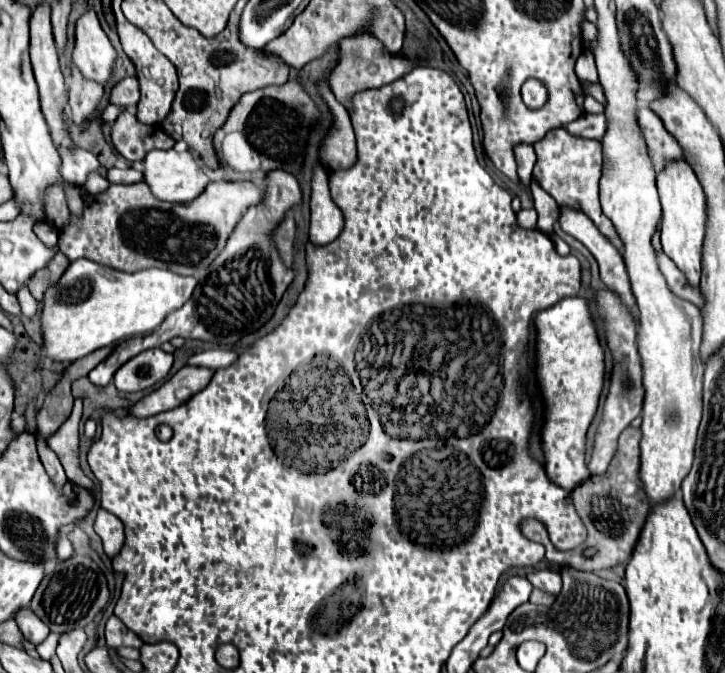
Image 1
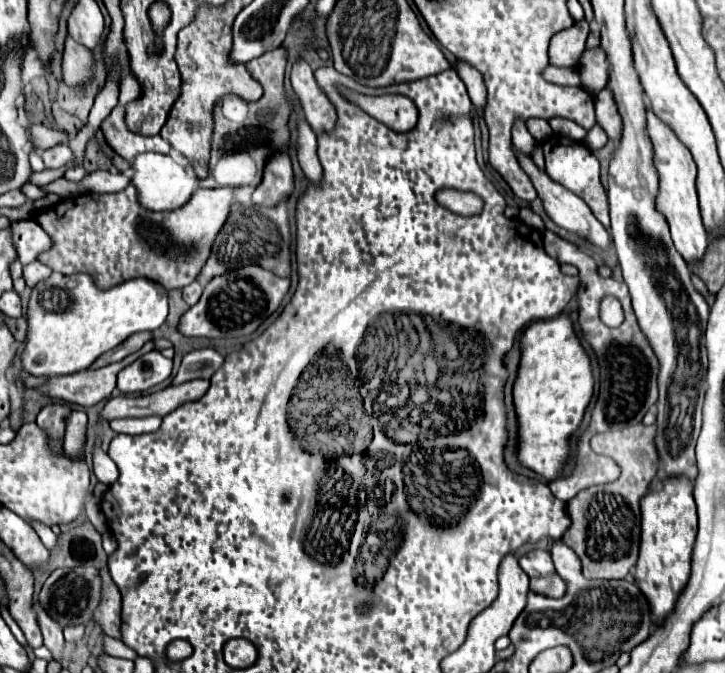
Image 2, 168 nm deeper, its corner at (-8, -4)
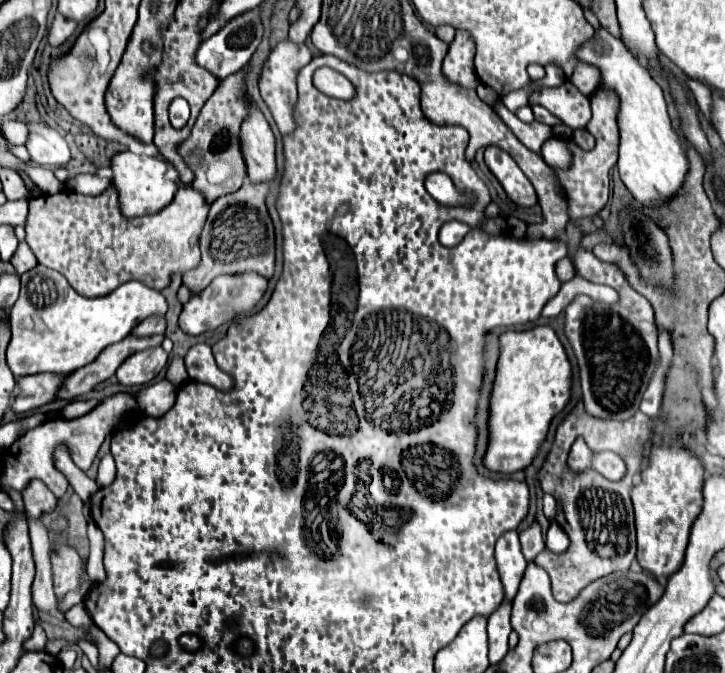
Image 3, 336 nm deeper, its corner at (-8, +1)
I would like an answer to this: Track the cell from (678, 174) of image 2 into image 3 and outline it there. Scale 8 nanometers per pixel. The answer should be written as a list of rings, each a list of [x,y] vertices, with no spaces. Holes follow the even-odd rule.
[[[597,28],[593,38],[583,42],[577,60],[587,62],[599,70],[599,86],[609,88],[619,98],[617,126],[619,126],[619,174],[629,192],[639,204],[651,204],[657,198],[671,198],[683,186],[687,174],[685,148],[675,136],[665,110],[665,98],[657,82],[631,56],[625,44],[611,36],[605,28]]]

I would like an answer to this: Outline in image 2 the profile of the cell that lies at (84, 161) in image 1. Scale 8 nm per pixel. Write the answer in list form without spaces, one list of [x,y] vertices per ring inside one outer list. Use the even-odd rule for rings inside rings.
[[[55,145],[55,147],[47,149],[47,151],[43,151],[41,157],[43,157],[43,161],[45,161],[45,165],[49,169],[67,167],[69,163],[75,161],[75,155],[73,155],[73,151],[71,151],[69,145]]]

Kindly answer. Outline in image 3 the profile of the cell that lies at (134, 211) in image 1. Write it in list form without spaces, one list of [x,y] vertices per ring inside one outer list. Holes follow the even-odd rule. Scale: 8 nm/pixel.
[[[181,184],[173,196],[173,200],[157,214],[149,214],[143,218],[125,218],[117,208],[117,192],[109,186],[99,196],[85,196],[71,190],[63,190],[59,194],[43,194],[31,200],[29,220],[25,226],[27,238],[25,242],[33,250],[39,264],[49,266],[61,272],[71,288],[87,298],[107,296],[117,286],[129,280],[139,280],[149,288],[163,290],[171,282],[171,274],[193,270],[199,264],[199,234],[205,224],[205,216],[209,206],[205,206],[205,198],[191,186]]]

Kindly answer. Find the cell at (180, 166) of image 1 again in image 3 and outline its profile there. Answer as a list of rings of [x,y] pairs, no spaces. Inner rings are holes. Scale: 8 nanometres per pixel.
[[[129,150],[119,152],[111,158],[113,178],[111,184],[119,194],[119,208],[123,216],[145,216],[163,210],[175,196],[179,174],[175,168],[165,162],[161,156],[145,156],[133,154]]]

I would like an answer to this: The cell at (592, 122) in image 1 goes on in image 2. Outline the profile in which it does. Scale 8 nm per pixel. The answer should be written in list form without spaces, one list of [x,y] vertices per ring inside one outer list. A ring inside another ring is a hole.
[[[549,119],[549,125],[551,129],[557,133],[557,135],[563,135],[563,137],[569,137],[569,139],[575,139],[575,141],[583,141],[587,137],[587,129],[583,129],[581,125],[569,121],[569,119]]]

